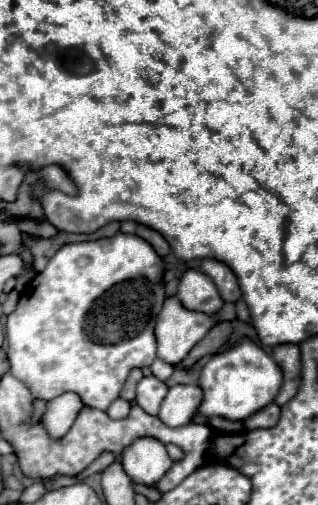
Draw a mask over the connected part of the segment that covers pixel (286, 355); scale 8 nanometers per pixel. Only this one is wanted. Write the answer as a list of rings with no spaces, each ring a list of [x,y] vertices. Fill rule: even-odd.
[[[292,343],[274,347],[272,359],[278,363],[278,367],[282,369],[282,375],[284,375],[284,383],[276,397],[276,403],[284,405],[296,395],[296,391],[300,387],[300,349],[298,349],[298,345],[292,345]]]

